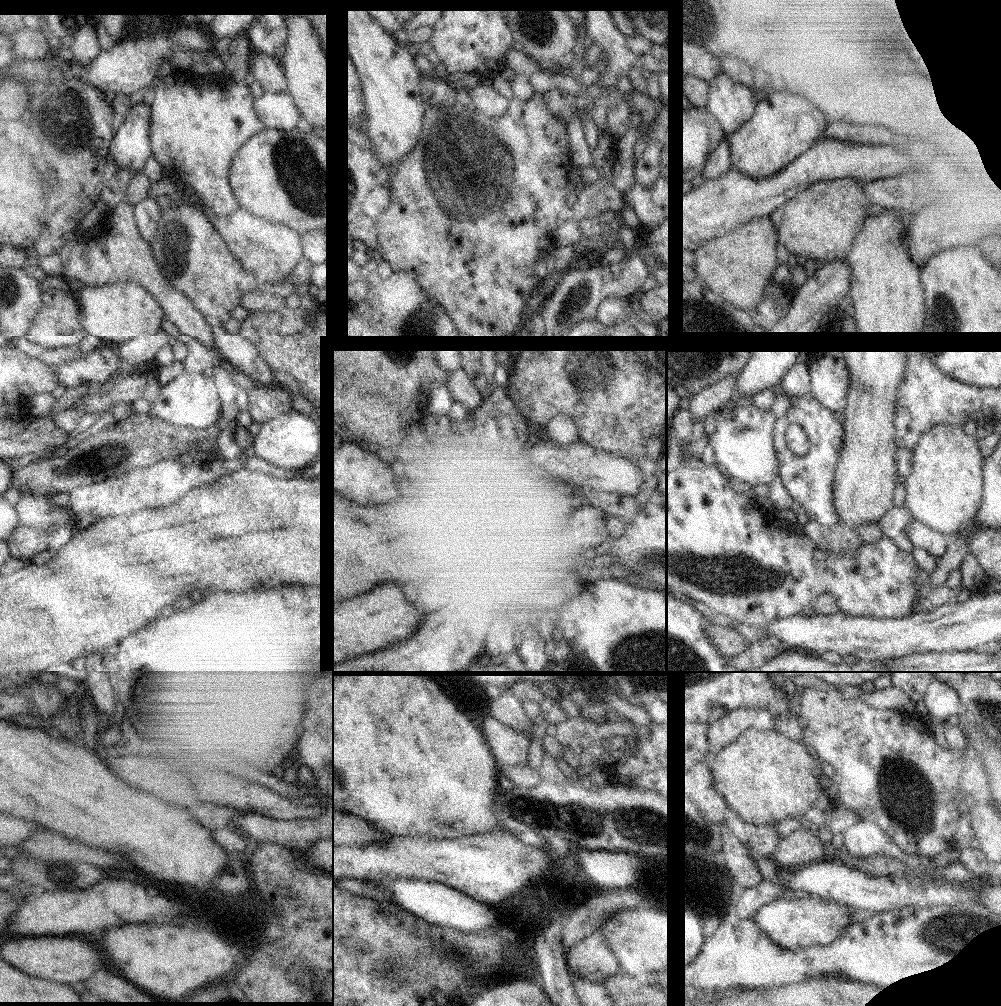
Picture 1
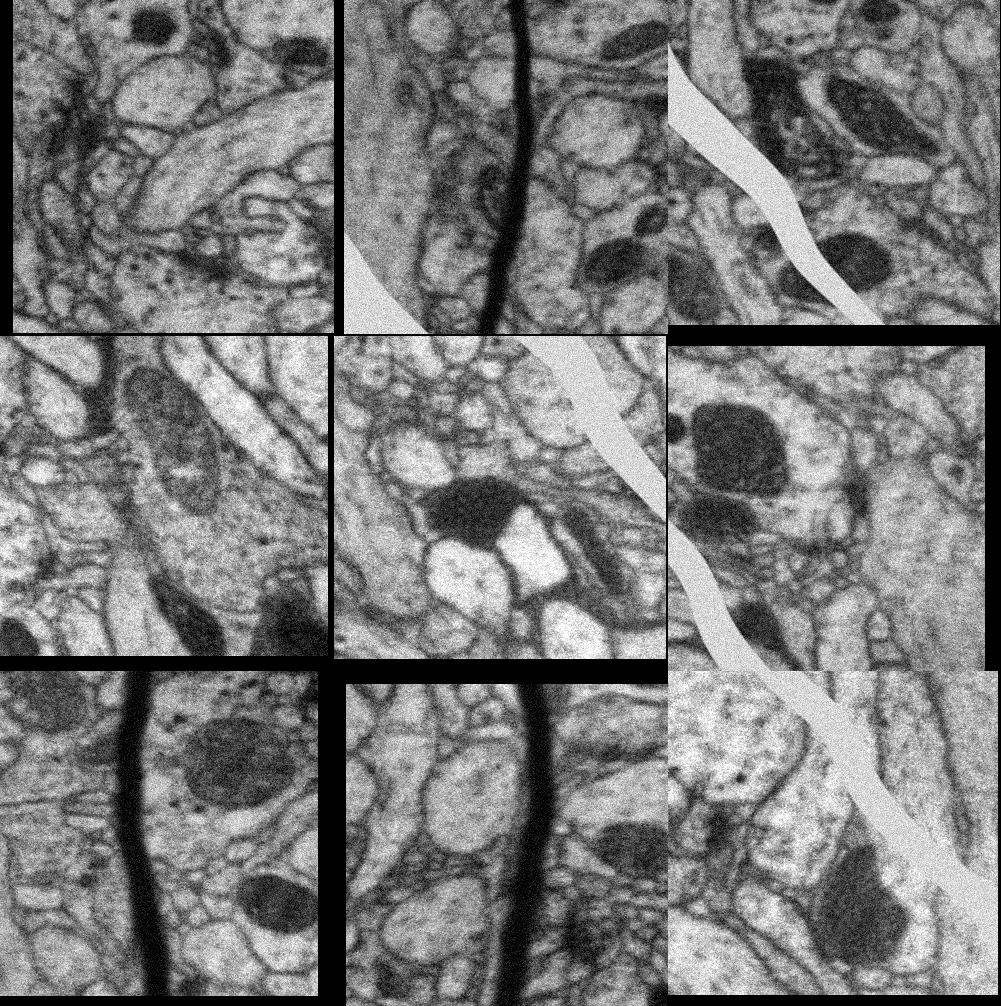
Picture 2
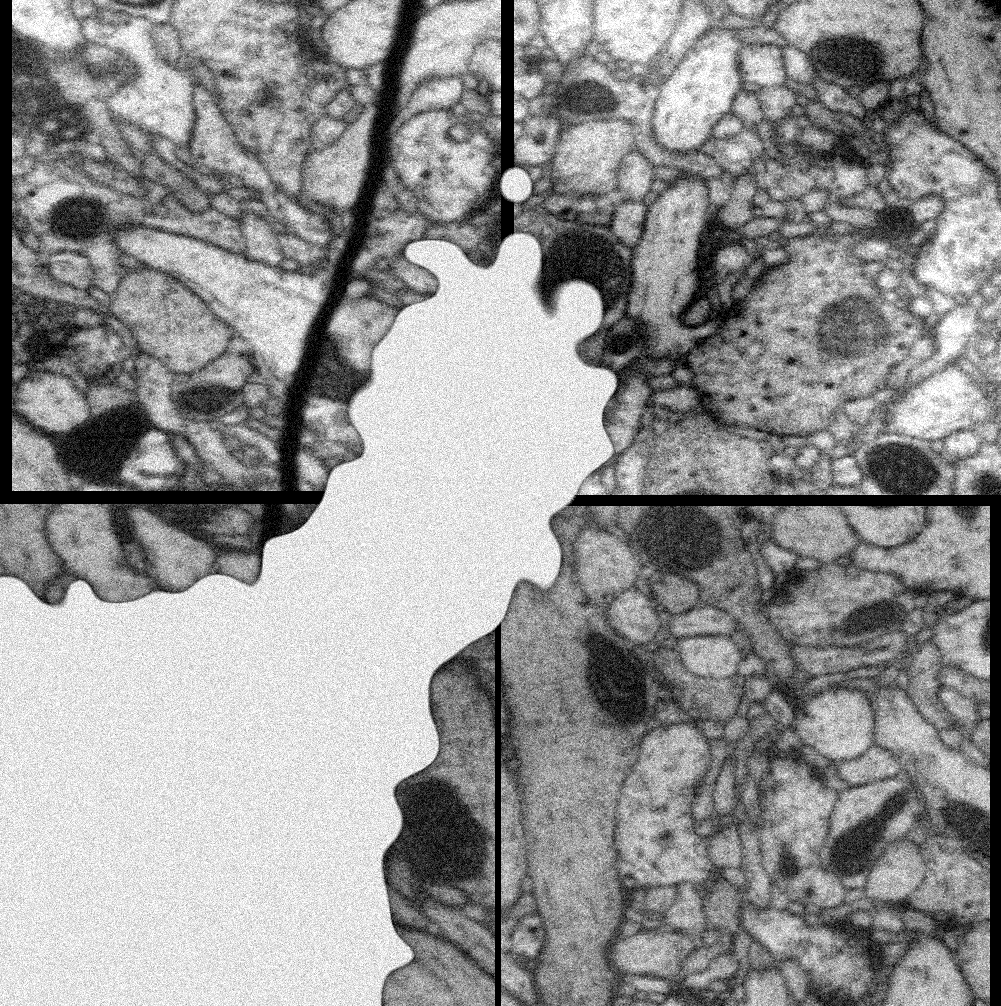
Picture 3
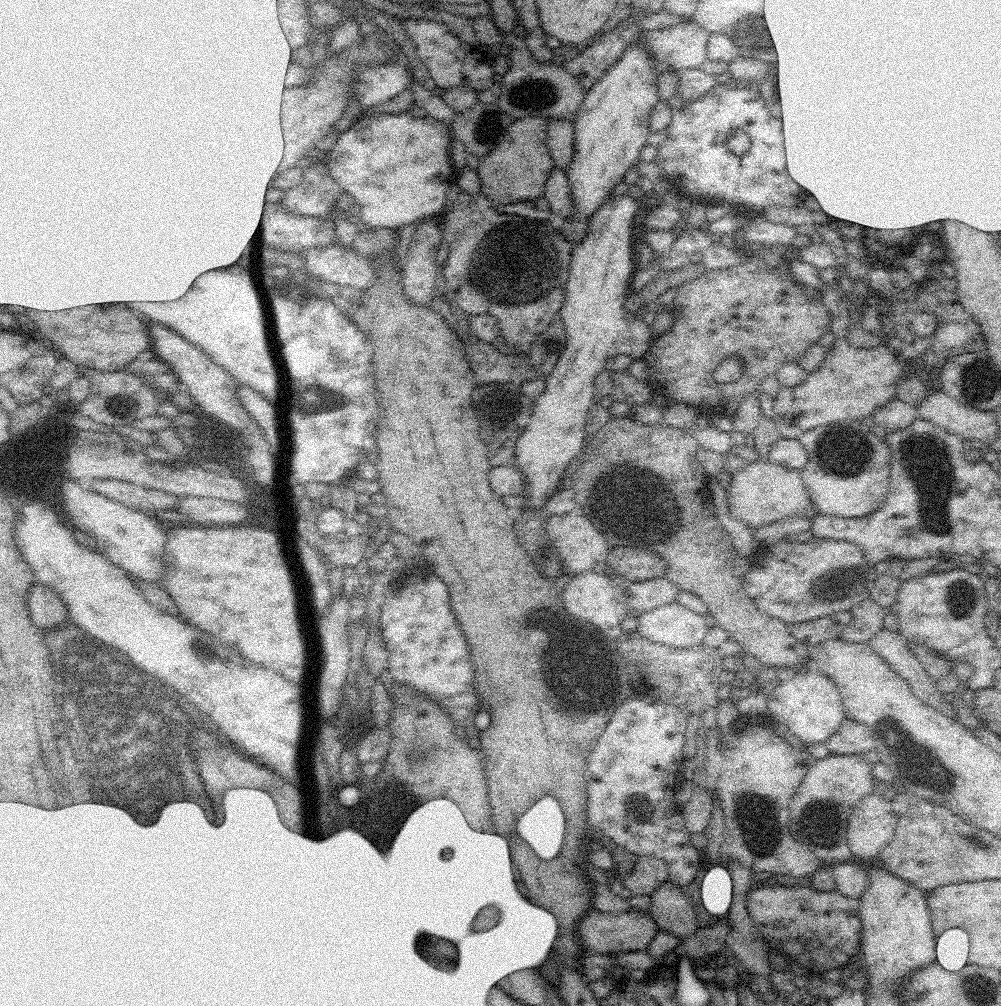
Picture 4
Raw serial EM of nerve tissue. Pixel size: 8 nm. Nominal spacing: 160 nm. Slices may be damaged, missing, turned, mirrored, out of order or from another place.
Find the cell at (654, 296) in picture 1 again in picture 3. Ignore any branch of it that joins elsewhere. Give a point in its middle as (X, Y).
(635, 179)

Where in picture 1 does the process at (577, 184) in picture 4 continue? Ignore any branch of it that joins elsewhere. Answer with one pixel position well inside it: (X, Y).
(784, 126)

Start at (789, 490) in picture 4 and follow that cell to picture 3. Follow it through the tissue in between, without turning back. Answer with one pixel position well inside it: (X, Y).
(813, 527)

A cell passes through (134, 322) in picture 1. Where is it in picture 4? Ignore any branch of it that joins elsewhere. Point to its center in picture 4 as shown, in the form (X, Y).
(808, 709)

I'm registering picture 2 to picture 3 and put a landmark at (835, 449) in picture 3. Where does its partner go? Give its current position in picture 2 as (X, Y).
(212, 875)

